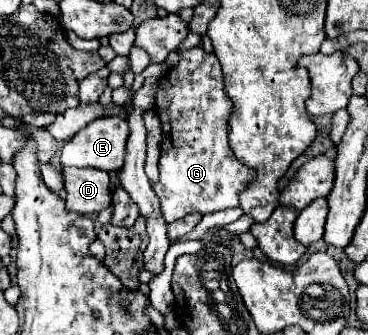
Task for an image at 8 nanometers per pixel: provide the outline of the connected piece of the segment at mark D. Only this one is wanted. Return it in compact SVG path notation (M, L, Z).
M64 168L64 188L68 192L66 196L66 208L78 214L94 214L112 204L112 190L110 190L110 174L100 172L98 168Z

